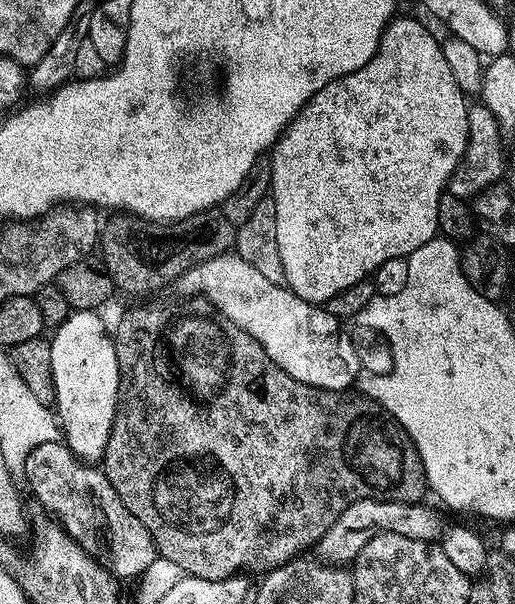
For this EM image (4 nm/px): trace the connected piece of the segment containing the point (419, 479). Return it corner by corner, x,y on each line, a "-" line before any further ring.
199,297
179,302
183,303
176,307
171,303
164,307
139,307
113,327
119,362
119,400
101,460
101,469
107,474
107,480
113,489
117,489
121,503
137,517
137,521
141,521
141,525
145,525
159,557
173,561
181,567
184,576
192,579
221,581
247,573
243,571
268,573
284,563
292,562
296,558
294,555
301,554
306,547
314,548
321,536
337,521
337,517
341,517
341,513
353,505
353,501
378,499
418,503
424,498
423,494
428,494
427,474
423,472
423,462
415,442
378,401
355,389
334,391
305,385
289,377
289,373
285,373
285,369
281,369
269,357
269,353
261,349
256,339
245,335
240,327
233,325
233,321
216,311
212,303

